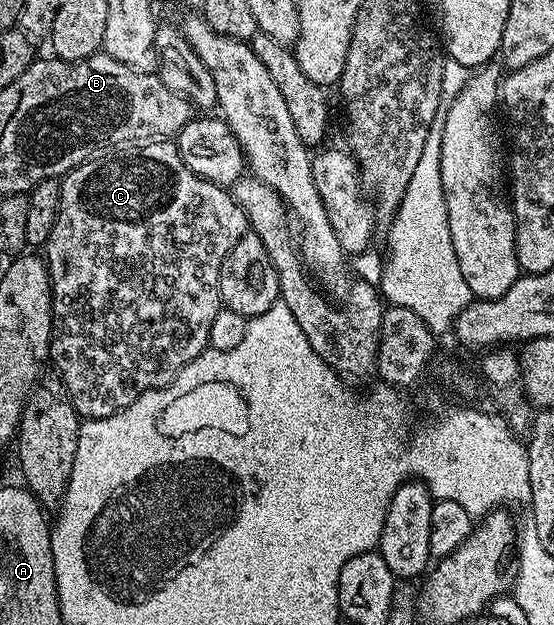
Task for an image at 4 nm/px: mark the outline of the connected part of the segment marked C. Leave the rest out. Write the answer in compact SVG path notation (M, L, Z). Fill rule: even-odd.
M153 140L143 144L136 144L127 152L108 152L103 156L97 156L81 166L75 166L73 170L68 171L59 179L60 184L60 207L58 208L58 216L54 220L54 228L50 232L46 245L43 247L42 254L48 264L48 273L52 276L52 345L50 347L50 362L56 365L55 373L58 375L60 383L66 388L66 392L70 396L70 400L74 404L76 413L84 420L95 420L105 418L106 416L114 416L124 406L129 406L134 400L138 400L138 396L142 396L142 392L147 390L157 390L163 386L168 386L176 379L176 374L186 364L190 364L190 360L194 360L204 350L209 349L208 337L210 336L210 324L214 324L214 316L218 316L218 312L222 309L220 300L220 273L222 272L222 260L230 252L230 248L234 248L234 244L238 244L238 240L242 240L244 234L249 233L248 217L242 212L242 208L232 198L231 193L225 187L212 183L202 176L198 176L189 166L185 164L180 155L180 149L172 140Z

